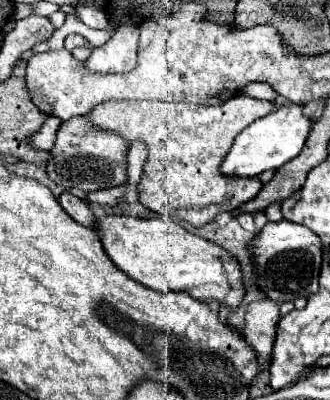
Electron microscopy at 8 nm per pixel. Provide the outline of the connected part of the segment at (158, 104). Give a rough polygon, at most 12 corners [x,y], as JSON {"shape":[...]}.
{"shape":[[106,101],[90,121],[146,143],[138,201],[202,227],[256,197],[220,177],[244,125],[274,111]]}

